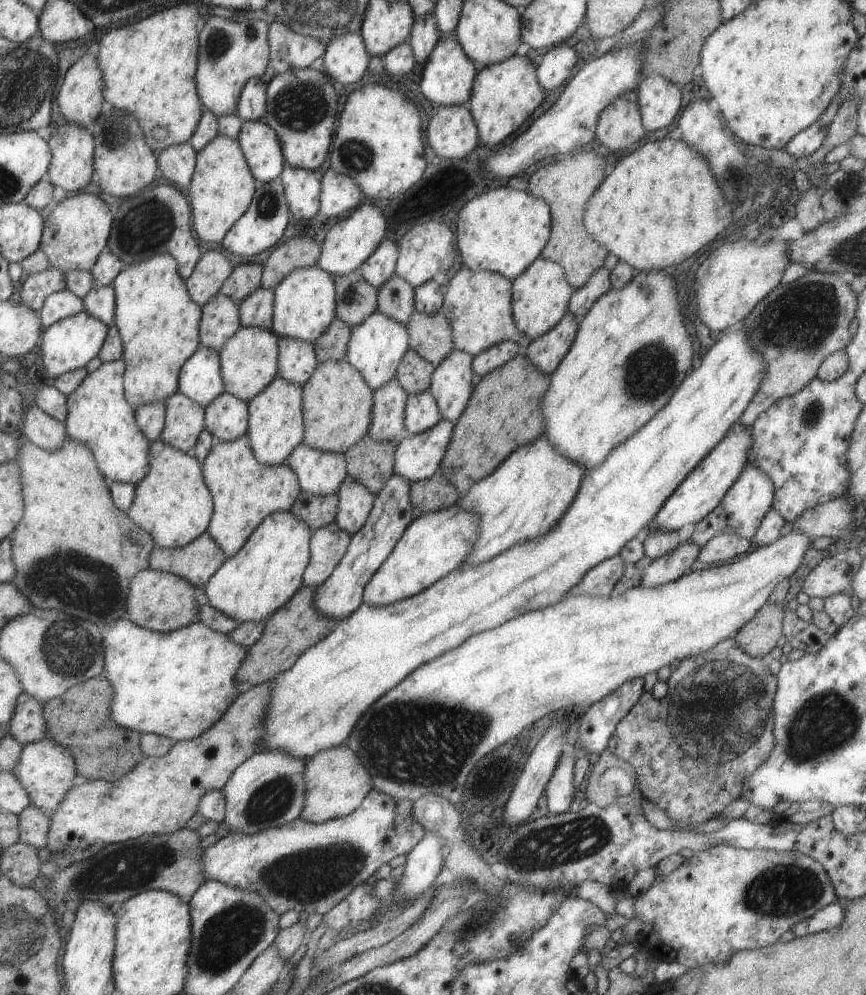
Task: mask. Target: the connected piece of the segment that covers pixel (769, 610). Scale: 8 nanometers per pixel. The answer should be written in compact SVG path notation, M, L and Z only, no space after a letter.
M766 602L756 616L734 635L737 645L752 658L767 658L783 634L785 607Z

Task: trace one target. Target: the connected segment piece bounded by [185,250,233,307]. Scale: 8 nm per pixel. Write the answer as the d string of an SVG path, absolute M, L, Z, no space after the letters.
M216 250L204 251L194 272L185 280L189 295L201 307L219 292L223 282L232 274L230 260Z

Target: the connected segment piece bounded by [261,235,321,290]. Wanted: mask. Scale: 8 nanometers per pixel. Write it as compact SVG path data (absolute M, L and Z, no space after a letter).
M293 236L280 242L274 246L266 264L263 265L261 286L274 290L293 270L316 266L320 255L321 245L310 236Z

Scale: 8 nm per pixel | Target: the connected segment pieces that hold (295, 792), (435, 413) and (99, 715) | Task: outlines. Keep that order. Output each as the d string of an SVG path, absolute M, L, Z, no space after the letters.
M266 750L254 754L240 764L222 788L226 800L223 822L228 827L228 832L256 834L286 825L301 817L306 798L306 764L306 759L294 758L280 750Z
M425 390L418 394L407 395L407 403L404 413L404 424L407 435L413 435L436 426L441 415L436 399L431 390Z
M104 677L72 686L65 694L43 704L47 735L72 752L76 772L88 781L114 782L130 773L145 758L140 748L141 734L112 722L112 684Z

